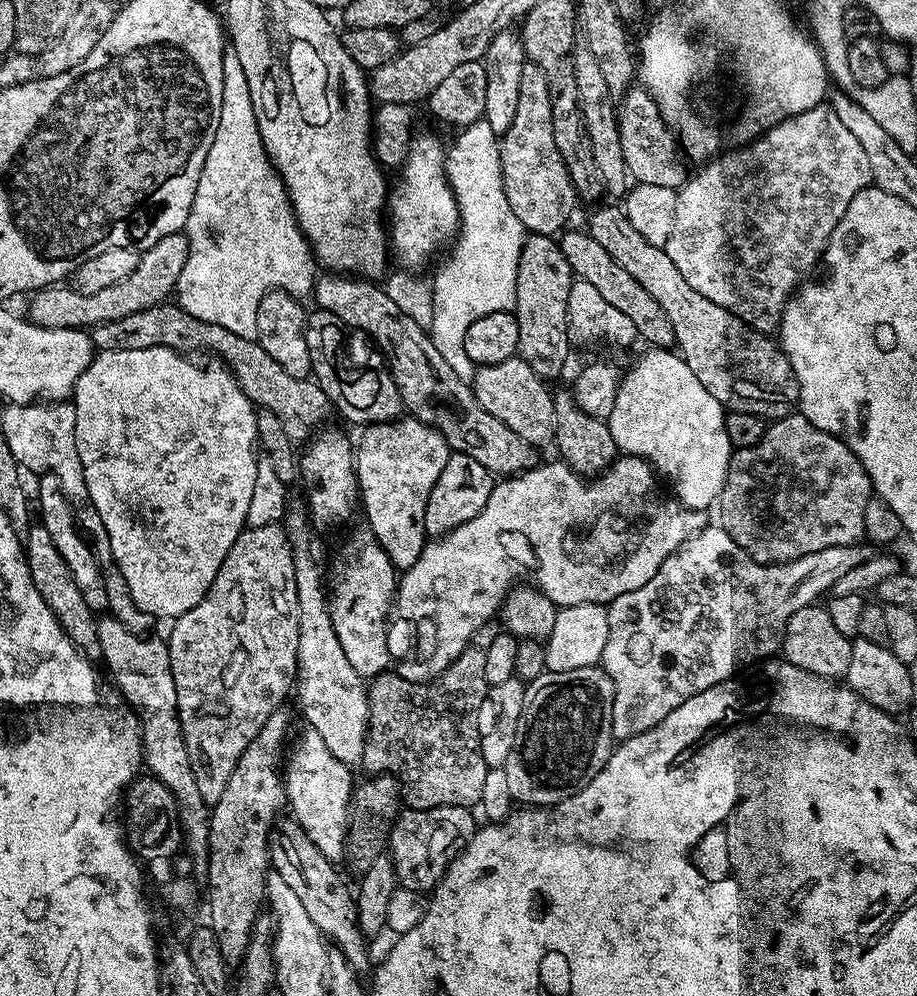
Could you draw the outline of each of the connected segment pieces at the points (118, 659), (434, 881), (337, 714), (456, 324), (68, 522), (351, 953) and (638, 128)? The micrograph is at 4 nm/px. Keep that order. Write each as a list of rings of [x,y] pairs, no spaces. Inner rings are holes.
[[[101,617],[96,623],[100,656],[105,660],[114,680],[122,692],[123,701],[136,713],[141,722],[141,744],[144,746],[145,767],[168,787],[175,798],[179,823],[203,825],[208,805],[201,796],[194,778],[192,763],[181,733],[177,714],[177,690],[174,687],[173,670],[167,641],[158,638],[142,638],[130,632],[120,621]]]
[[[442,804],[428,809],[408,808],[401,811],[392,833],[388,836],[387,847],[396,868],[399,887],[428,894],[443,881],[448,865],[460,855],[476,833],[478,821],[472,817],[472,811],[471,807],[460,804]]]
[[[289,507],[286,512],[286,531],[288,541],[292,544],[292,552],[296,555],[296,585],[298,586],[298,610],[300,611],[300,629],[298,630],[298,654],[296,655],[296,679],[298,692],[300,688],[300,708],[308,719],[310,727],[316,731],[315,739],[325,743],[330,754],[334,754],[339,762],[349,766],[361,763],[364,752],[364,741],[368,736],[368,688],[365,677],[350,666],[346,658],[346,650],[342,650],[342,642],[338,642],[338,634],[334,634],[330,600],[326,595],[324,584],[324,568],[320,563],[324,560],[324,552],[320,549],[317,529],[310,523],[310,517],[303,507]]]
[[[483,118],[471,121],[455,140],[449,145],[445,157],[445,172],[448,184],[456,196],[456,205],[459,208],[460,226],[457,231],[454,252],[438,273],[432,276],[434,298],[434,317],[429,328],[429,336],[438,349],[438,354],[449,363],[450,370],[462,382],[471,385],[476,376],[477,365],[466,353],[466,330],[472,322],[487,314],[511,312],[516,307],[517,300],[517,270],[518,258],[521,257],[521,248],[524,245],[526,230],[516,218],[512,216],[509,203],[506,199],[504,183],[501,176],[500,138],[494,134],[490,122]]]
[[[43,473],[38,482],[38,506],[40,508],[40,523],[44,529],[49,531],[50,538],[54,541],[54,546],[58,549],[58,554],[62,555],[63,561],[70,567],[71,577],[74,578],[78,590],[82,591],[82,598],[86,601],[86,606],[94,614],[101,613],[108,604],[108,590],[102,578],[98,562],[93,550],[82,538],[74,520],[72,506],[64,494],[60,485],[62,480],[55,473]]]
[[[292,818],[283,820],[279,821],[278,835],[270,852],[271,859],[280,863],[278,875],[286,882],[286,886],[290,886],[290,890],[294,890],[294,894],[298,894],[306,914],[310,914],[310,922],[314,922],[314,926],[318,926],[323,936],[335,945],[348,960],[350,967],[363,970],[368,964],[368,948],[364,945],[366,937],[356,917],[356,897],[353,889],[348,889],[347,882],[340,877],[340,872],[336,869],[339,867],[328,860],[326,854],[322,854],[322,850],[314,846],[314,842],[310,842],[306,830],[302,830],[300,824]]]
[[[633,86],[624,93],[622,103],[624,103],[624,112],[622,108],[620,135],[626,138],[629,177],[636,184],[660,183],[673,190],[679,189],[686,179],[685,161],[678,151],[677,137],[660,117],[660,111],[652,96],[644,87]]]

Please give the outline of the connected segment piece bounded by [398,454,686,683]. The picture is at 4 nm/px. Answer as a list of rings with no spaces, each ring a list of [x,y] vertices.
[[[621,455],[599,476],[585,479],[577,488],[572,479],[572,469],[563,462],[537,463],[535,468],[493,483],[488,506],[480,511],[480,515],[470,518],[470,522],[458,526],[453,532],[425,543],[418,562],[406,569],[398,580],[398,608],[416,627],[416,656],[420,659],[420,664],[403,669],[406,680],[426,683],[441,676],[468,647],[472,636],[489,623],[487,620],[491,616],[499,613],[504,597],[514,584],[512,568],[500,553],[500,532],[521,532],[528,539],[536,555],[535,583],[560,608],[579,604],[607,606],[614,598],[638,590],[638,586],[644,586],[654,577],[658,566],[662,566],[662,562],[684,543],[685,533],[652,532],[656,520],[663,516],[668,520],[680,520],[686,512],[679,500],[664,500],[663,494],[656,492],[661,481],[652,465],[641,456]]]

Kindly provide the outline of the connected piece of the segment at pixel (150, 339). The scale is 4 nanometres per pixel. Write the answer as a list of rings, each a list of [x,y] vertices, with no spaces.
[[[175,302],[155,304],[146,310],[138,310],[138,314],[126,314],[126,318],[114,318],[114,322],[102,322],[91,329],[90,332],[93,345],[101,352],[113,352],[114,350],[146,350],[147,348],[169,348],[181,354],[192,354],[188,352],[213,352],[213,357],[221,358],[222,363],[232,377],[238,382],[240,389],[246,394],[246,398],[253,406],[259,406],[278,414],[282,426],[286,426],[286,434],[293,442],[304,442],[317,431],[316,428],[328,415],[333,415],[334,405],[327,394],[321,390],[315,379],[290,378],[258,341],[250,338],[242,338],[242,334],[234,334],[226,330],[226,326],[214,326],[214,322],[202,322],[194,318],[194,314],[186,314],[180,305]]]

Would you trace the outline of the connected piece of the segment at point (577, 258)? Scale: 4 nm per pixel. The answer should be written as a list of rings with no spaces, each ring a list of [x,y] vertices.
[[[587,231],[567,232],[559,237],[558,243],[566,262],[570,262],[573,277],[590,282],[615,310],[620,310],[631,318],[637,326],[641,341],[645,340],[648,346],[656,350],[671,349],[676,343],[674,326],[670,326],[670,318],[666,318],[662,306],[658,306],[658,302],[654,302],[654,298],[650,298],[650,294],[646,294],[646,290],[642,290],[642,286],[638,286],[638,282],[634,282],[634,278],[630,278],[630,274],[626,274],[622,266],[618,266],[618,262],[612,260],[610,254],[606,254],[606,250],[602,250],[602,246],[598,246],[598,242],[594,242]]]

